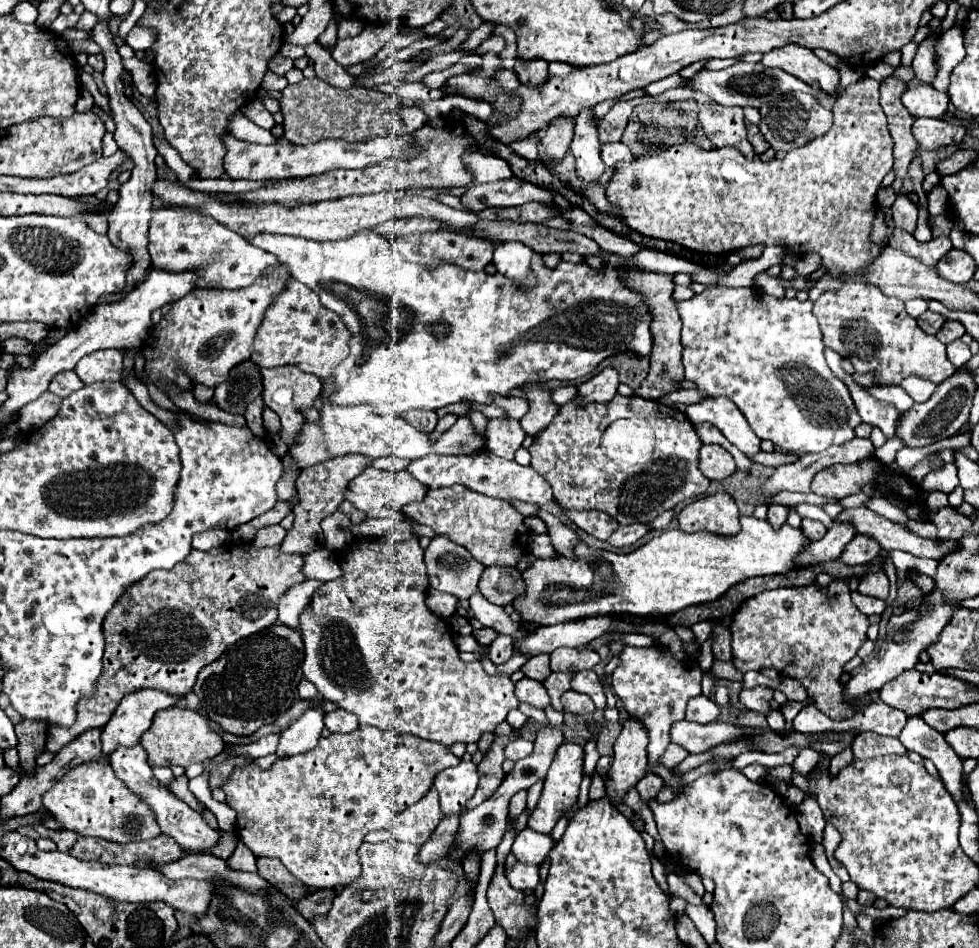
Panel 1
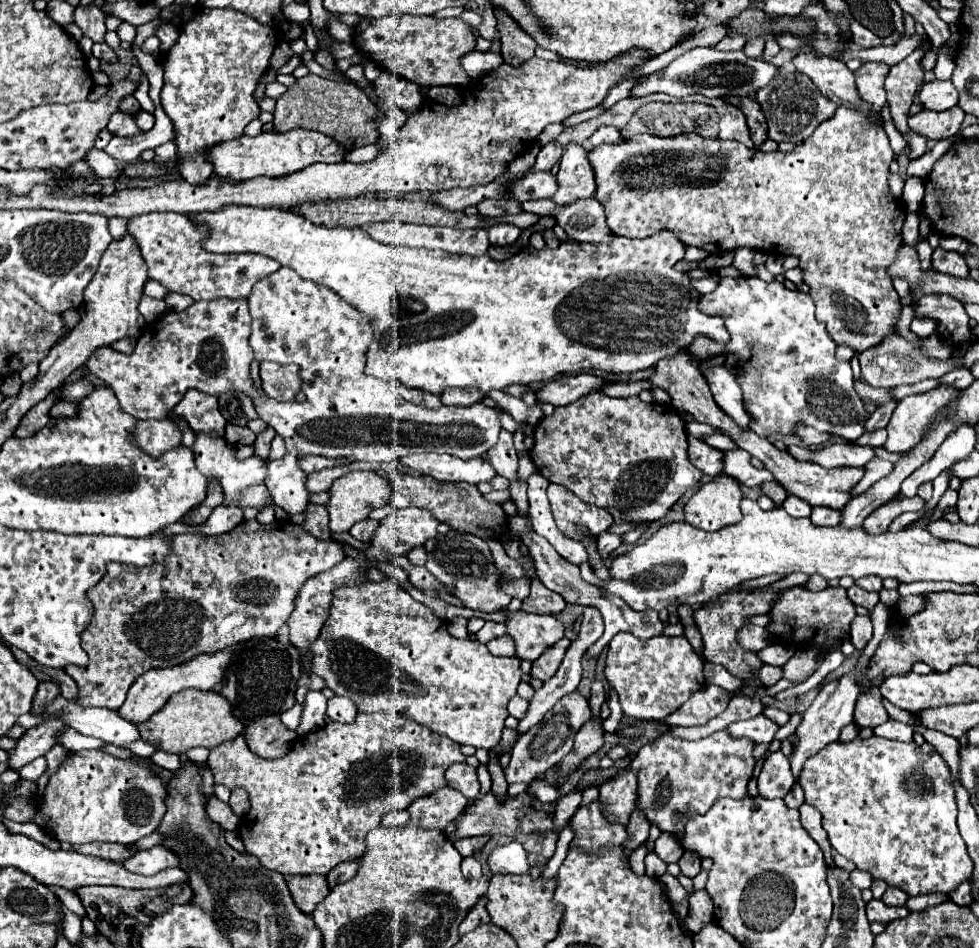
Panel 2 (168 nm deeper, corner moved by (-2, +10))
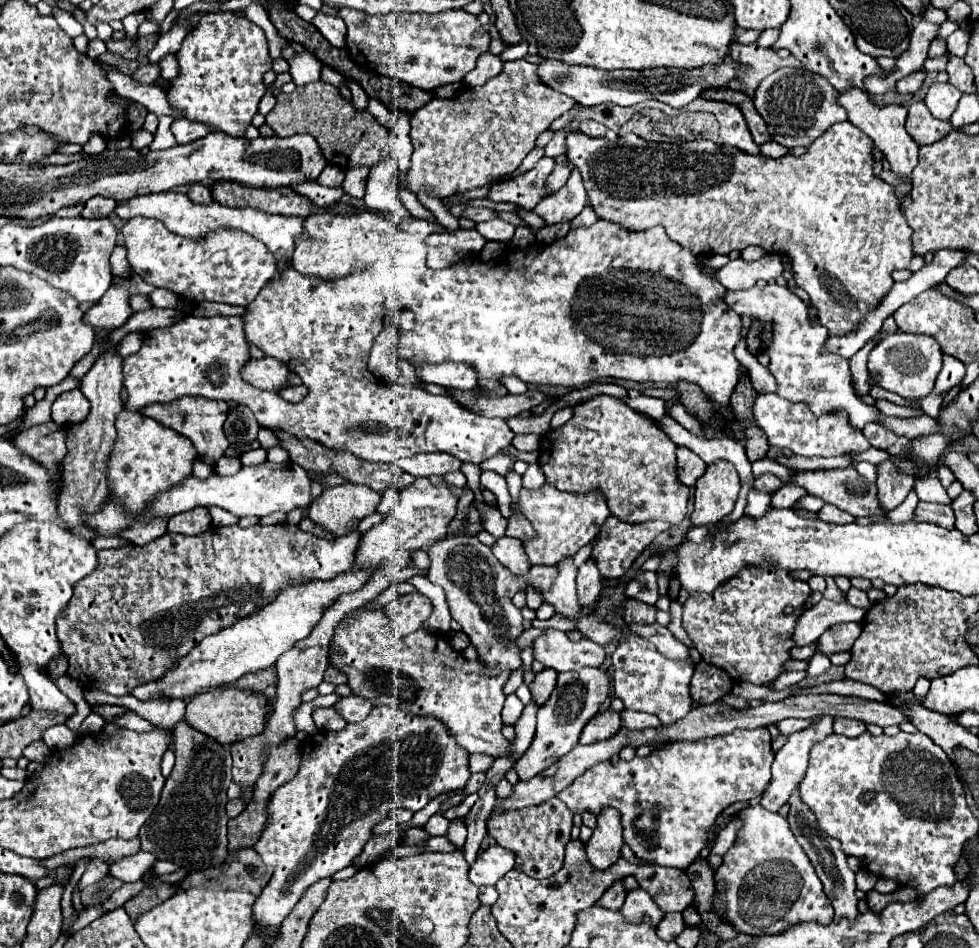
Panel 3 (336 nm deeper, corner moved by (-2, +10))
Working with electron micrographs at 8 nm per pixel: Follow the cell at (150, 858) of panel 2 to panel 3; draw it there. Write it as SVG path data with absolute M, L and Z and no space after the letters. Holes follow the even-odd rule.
M138 851L136 855L130 855L130 857L124 857L116 863L110 865L110 875L114 875L116 879L122 879L122 881L138 881L142 875L146 875L148 871L152 871L156 863L156 857L152 853L146 853L146 851Z

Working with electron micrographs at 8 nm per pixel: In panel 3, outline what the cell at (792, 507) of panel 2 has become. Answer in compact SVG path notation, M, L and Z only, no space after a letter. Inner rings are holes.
M804 495L796 505L800 505L800 507L804 507L804 511L808 509L808 513L818 513L820 509L822 509L822 505L824 505L824 501L822 499L818 499L818 497L810 497L810 495Z

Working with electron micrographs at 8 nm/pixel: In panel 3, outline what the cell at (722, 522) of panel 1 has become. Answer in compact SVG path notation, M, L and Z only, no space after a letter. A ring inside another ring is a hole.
M716 461L708 465L706 473L694 485L696 501L692 513L694 527L712 529L734 511L740 491L740 479L732 463Z

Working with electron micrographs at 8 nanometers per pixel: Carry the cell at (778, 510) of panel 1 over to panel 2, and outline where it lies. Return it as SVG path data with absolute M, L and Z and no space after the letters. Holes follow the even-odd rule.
M768 481L768 483L762 483L762 493L768 495L776 507L780 507L784 503L784 499L788 497L788 493L784 491L784 487L778 483L778 481Z

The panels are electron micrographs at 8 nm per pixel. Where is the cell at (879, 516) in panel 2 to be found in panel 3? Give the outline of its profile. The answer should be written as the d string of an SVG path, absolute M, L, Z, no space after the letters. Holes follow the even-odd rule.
M892 461L878 465L878 501L884 513L896 509L914 485L914 477L894 469Z

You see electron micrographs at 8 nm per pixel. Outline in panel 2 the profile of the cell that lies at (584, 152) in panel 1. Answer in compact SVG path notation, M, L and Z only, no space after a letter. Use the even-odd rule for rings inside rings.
M568 145L560 169L558 169L558 191L552 197L556 205L570 205L578 199L588 199L596 193L594 171L586 159L586 149L582 145Z

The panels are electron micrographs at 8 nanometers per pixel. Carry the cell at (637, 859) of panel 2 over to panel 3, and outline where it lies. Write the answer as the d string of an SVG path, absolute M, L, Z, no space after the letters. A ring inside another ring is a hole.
M636 887L636 889L632 889L626 895L622 911L624 911L624 917L628 921L638 921L638 917L648 915L654 921L654 925L658 925L660 919L664 917L664 913L656 907L656 903L652 901L652 897L642 887Z

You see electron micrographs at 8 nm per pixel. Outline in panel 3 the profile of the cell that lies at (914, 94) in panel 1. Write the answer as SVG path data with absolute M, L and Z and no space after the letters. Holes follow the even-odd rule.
M932 83L928 93L926 93L924 103L934 117L950 119L950 115L954 113L960 97L962 97L962 93L954 85L950 85L950 83Z

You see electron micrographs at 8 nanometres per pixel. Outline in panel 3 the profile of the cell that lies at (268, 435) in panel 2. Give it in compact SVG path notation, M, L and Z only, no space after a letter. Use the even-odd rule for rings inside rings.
M252 449L242 455L242 465L258 465L266 461L266 449Z

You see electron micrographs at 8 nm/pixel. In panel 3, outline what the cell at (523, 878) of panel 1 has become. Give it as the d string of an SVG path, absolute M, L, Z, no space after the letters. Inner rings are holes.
M500 845L488 847L484 853L478 855L478 861L474 867L470 867L470 881L474 885L496 885L496 881L506 875L510 869L514 869L514 853L508 849L502 849Z

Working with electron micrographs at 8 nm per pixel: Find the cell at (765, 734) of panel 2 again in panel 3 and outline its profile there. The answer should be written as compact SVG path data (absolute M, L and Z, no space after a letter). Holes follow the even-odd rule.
M784 719L784 721L778 721L778 723L776 723L778 731L784 733L784 735L794 733L794 731L798 731L798 729L804 729L806 725L810 725L808 719Z

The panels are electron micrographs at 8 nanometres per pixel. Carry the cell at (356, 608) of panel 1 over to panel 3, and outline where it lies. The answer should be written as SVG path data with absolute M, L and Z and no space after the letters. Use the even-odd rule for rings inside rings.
M364 605L348 613L334 629L334 637L330 641L330 665L348 677L346 685L352 689L354 695L368 699L372 705L390 705L412 715L436 717L454 735L456 743L468 753L486 753L490 757L500 757L508 753L510 743L502 735L500 711L506 699L504 685L510 677L510 671L488 675L486 665L480 659L468 661L460 651L452 649L440 633L432 633L420 627L406 637L398 637L394 635L390 619L386 617L386 607L368 609L368 605Z

